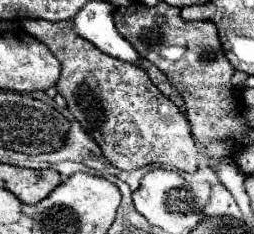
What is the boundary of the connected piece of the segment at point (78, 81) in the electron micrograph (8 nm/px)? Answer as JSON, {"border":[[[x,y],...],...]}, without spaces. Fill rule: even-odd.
{"border":[[[21,21],[21,27],[45,43],[55,57],[61,63],[61,75],[55,83],[57,93],[65,97],[67,107],[71,115],[81,123],[81,127],[95,139],[95,143],[101,147],[105,159],[123,171],[133,171],[143,165],[171,165],[179,169],[181,173],[195,173],[197,171],[197,147],[191,137],[189,121],[183,117],[183,113],[177,109],[169,97],[165,97],[147,77],[147,73],[137,67],[129,65],[125,61],[117,61],[115,57],[109,57],[107,53],[101,53],[93,43],[85,41],[83,37],[77,37],[73,33],[73,21]]]}

